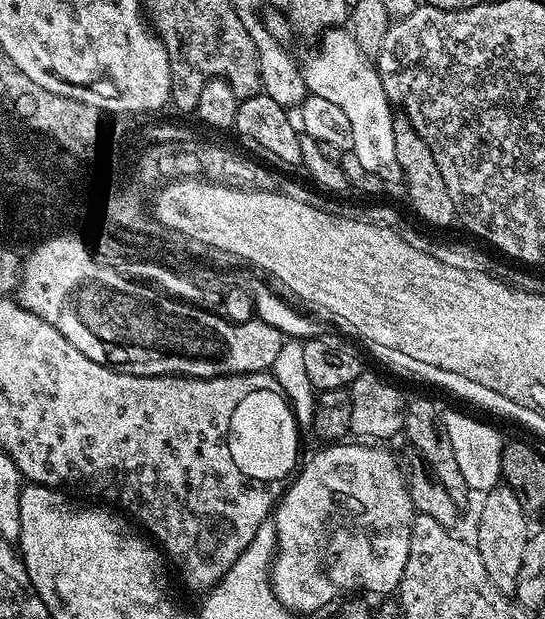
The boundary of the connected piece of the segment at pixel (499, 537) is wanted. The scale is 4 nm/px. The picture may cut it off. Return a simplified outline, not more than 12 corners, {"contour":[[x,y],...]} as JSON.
{"contour":[[507,484],[482,494],[473,544],[497,591],[517,587],[529,528]]}

